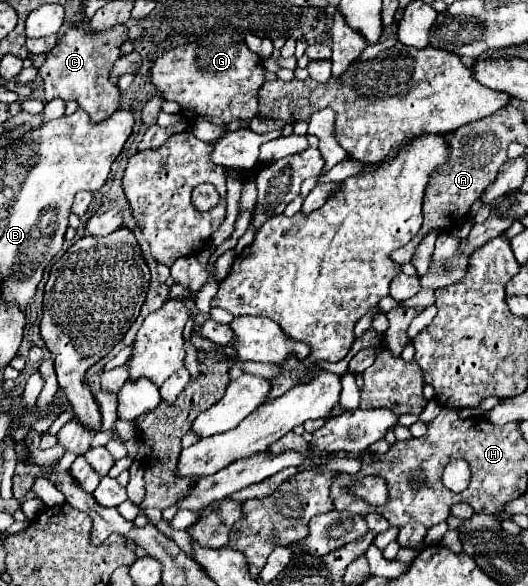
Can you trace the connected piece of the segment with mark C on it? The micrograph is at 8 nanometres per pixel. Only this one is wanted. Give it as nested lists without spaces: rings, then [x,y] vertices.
[[[116,24],[102,32],[92,32],[82,26],[68,28],[52,52],[46,54],[44,64],[40,66],[40,78],[44,82],[46,100],[62,98],[76,100],[82,110],[86,110],[92,122],[102,122],[118,110],[120,88],[110,80],[110,68],[120,58],[120,46],[126,42],[126,24]]]

